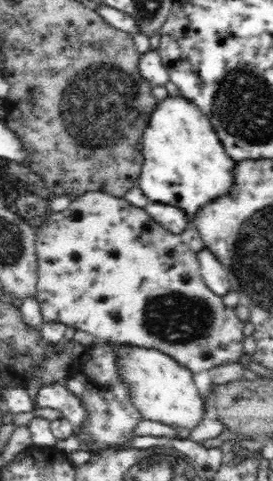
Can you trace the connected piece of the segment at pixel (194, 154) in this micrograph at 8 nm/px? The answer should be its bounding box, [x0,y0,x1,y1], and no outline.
[137,95,237,227]

